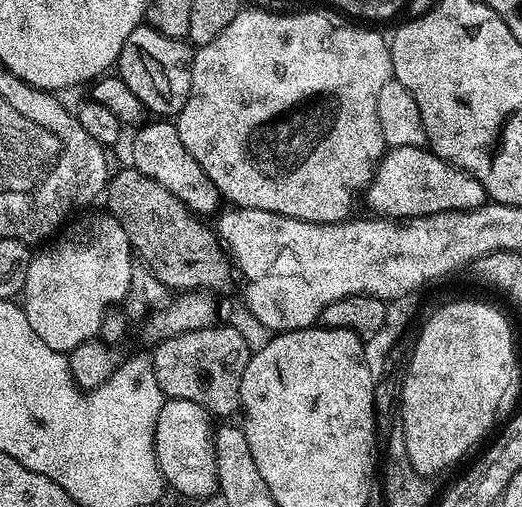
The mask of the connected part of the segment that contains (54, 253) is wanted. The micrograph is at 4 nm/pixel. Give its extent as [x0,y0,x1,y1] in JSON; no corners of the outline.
[21,210,133,354]

